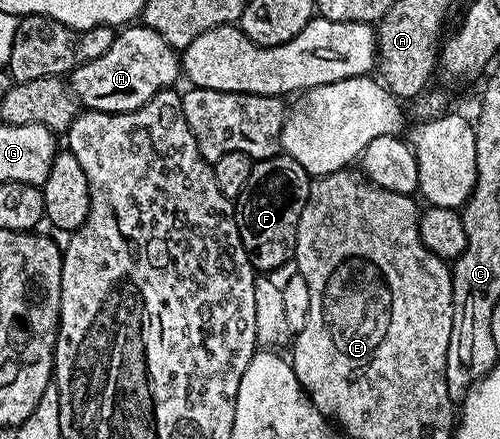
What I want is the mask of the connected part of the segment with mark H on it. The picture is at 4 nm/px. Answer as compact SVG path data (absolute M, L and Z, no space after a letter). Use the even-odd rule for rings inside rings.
M126 25L115 34L112 45L96 57L96 61L80 63L68 76L68 86L75 99L85 110L103 111L104 113L128 113L145 105L149 99L156 97L156 93L175 86L174 82L180 79L180 55L156 29L148 29L144 25Z

